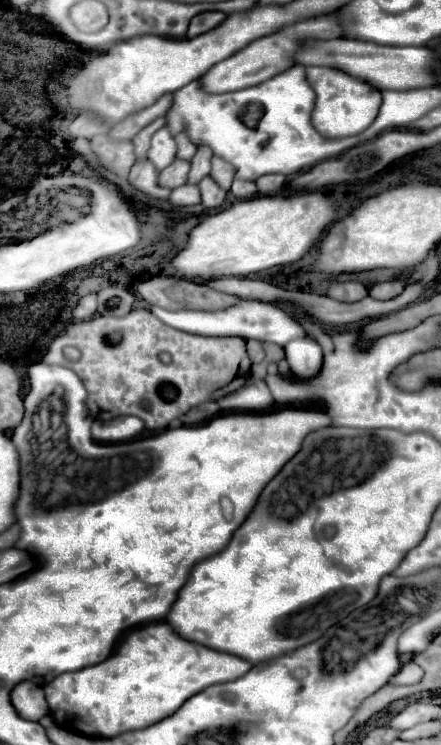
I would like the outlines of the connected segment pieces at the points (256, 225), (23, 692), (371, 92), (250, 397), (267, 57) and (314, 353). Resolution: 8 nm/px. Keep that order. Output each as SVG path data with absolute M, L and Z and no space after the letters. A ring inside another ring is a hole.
M297 192L293 196L257 196L251 200L239 200L231 208L205 216L205 220L189 232L185 248L171 260L171 266L187 280L215 280L223 276L249 276L271 266L291 264L301 260L309 248L319 242L321 234L331 222L335 222L335 218L337 206L331 204L323 192Z
M21 682L11 692L11 702L21 718L31 722L39 722L43 716L49 714L49 706L45 700L45 692L41 686L33 682Z
M311 66L305 72L307 72L307 82L315 90L315 108L311 112L311 122L315 130L323 134L327 140L355 136L363 132L377 118L381 106L381 92L377 88L333 68Z
M249 378L243 388L223 396L217 404L223 410L249 410L249 412L255 412L255 410L271 408L275 404L275 400L271 398L271 392L269 392L265 380Z
M325 14L319 18L307 18L301 20L293 26L285 26L283 30L271 34L271 36L263 36L255 42L251 42L249 46L245 46L243 50L235 52L233 56L229 56L227 60L215 64L211 70L207 70L201 78L199 84L207 94L225 94L225 92L235 92L235 90L243 90L255 84L261 84L281 72L285 72L287 68L293 66L291 56L299 46L301 38L321 38L321 40L329 40L329 38L339 38L341 30L339 24L335 20L335 14Z
M309 336L289 342L285 346L285 354L291 366L291 374L295 374L295 378L315 378L315 374L319 374L323 366L321 348Z

